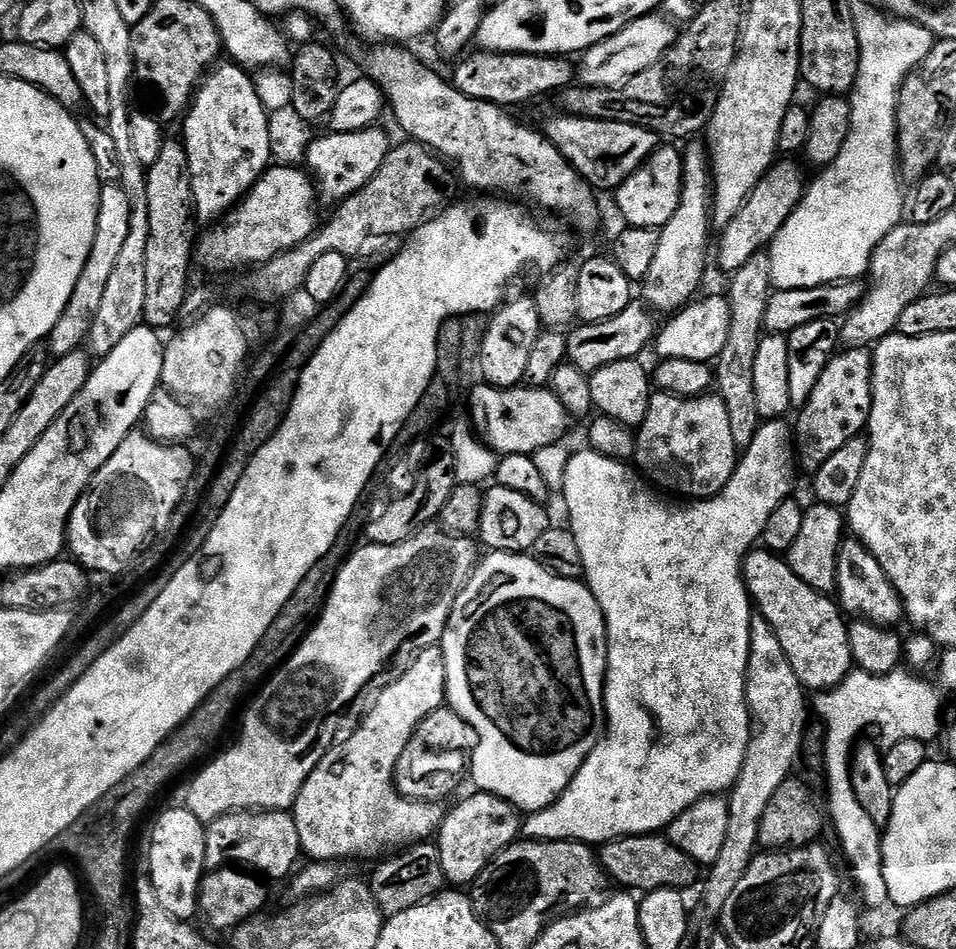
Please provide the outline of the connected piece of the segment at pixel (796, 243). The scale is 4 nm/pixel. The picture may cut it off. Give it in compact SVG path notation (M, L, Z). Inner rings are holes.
M857 11L854 19L856 22L856 38L860 47L858 71L856 74L856 85L850 93L850 103L852 113L850 114L850 134L846 134L846 142L842 146L842 150L838 154L838 158L834 158L834 162L827 165L823 169L824 172L816 181L807 185L804 197L800 200L800 205L794 210L794 214L790 214L790 218L786 218L786 222L782 226L782 230L778 230L778 234L772 239L768 253L768 269L771 274L772 287L775 291L782 289L810 289L821 288L835 285L838 280L850 280L852 278L860 279L867 273L872 262L874 250L882 242L882 238L886 238L886 234L890 234L890 230L894 230L897 224L901 223L904 216L905 197L900 196L901 177L898 175L898 153L896 150L896 101L900 98L900 87L904 84L904 78L908 73L913 72L916 67L926 58L926 54L930 54L934 43L934 37L930 30L918 27L914 22L893 18L891 15L884 15L882 18L872 18L868 12Z

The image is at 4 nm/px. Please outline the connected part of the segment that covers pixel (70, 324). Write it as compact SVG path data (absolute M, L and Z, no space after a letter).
M119 183L104 184L101 187L94 246L90 250L90 258L86 258L86 266L82 266L82 274L78 274L74 294L70 294L70 302L66 302L66 310L62 310L62 318L58 318L52 331L50 352L53 357L59 358L71 352L81 351L85 347L90 326L94 326L94 318L98 315L106 285L110 283L122 246L130 235L130 212L130 202Z

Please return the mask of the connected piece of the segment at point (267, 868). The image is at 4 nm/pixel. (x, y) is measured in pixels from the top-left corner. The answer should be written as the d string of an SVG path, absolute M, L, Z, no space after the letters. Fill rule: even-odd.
M267 810L228 812L225 816L211 821L206 828L204 866L208 870L225 866L247 866L265 877L273 876L274 879L280 880L283 876L288 878L293 875L297 867L296 859L301 859L301 856L298 826L294 822L291 811L288 810L283 812Z

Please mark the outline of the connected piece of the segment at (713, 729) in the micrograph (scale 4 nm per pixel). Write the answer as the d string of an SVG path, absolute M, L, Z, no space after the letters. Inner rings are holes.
M783 419L766 420L761 423L758 434L754 434L754 442L747 445L748 452L739 457L734 474L730 478L730 482L726 485L719 494L707 498L696 498L691 502L676 502L680 504L663 504L657 493L635 471L627 472L625 465L619 460L611 460L602 454L591 450L583 450L577 454L569 455L568 465L564 474L564 487L562 495L564 495L564 504L568 507L568 520L570 530L574 534L574 538L578 542L578 554L582 554L582 566L584 567L583 579L586 581L588 588L594 594L594 598L598 602L598 606L604 615L606 622L606 634L608 635L608 674L604 681L604 710L606 713L606 727L603 729L602 735L597 739L596 745L592 747L592 752L584 761L582 766L576 772L576 777L568 784L568 789L559 796L555 802L548 808L544 808L541 812L533 812L523 821L522 836L525 840L578 840L581 844L589 846L603 846L609 840L618 840L622 836L647 836L649 834L659 833L661 830L667 829L669 824L674 822L674 818L678 818L678 814L682 814L690 806L694 806L700 800L704 800L708 796L720 796L721 794L731 793L732 788L736 785L736 779L742 768L744 761L745 750L748 748L748 738L751 732L750 721L748 719L748 703L746 702L746 662L750 658L750 630L752 629L752 618L754 615L754 605L752 597L748 594L748 587L744 584L744 557L752 551L754 545L763 537L766 521L770 519L770 514L774 510L778 510L778 506L783 500L789 499L793 495L792 483L796 480L796 472L798 468L797 461L794 459L794 432L791 427L784 425Z

